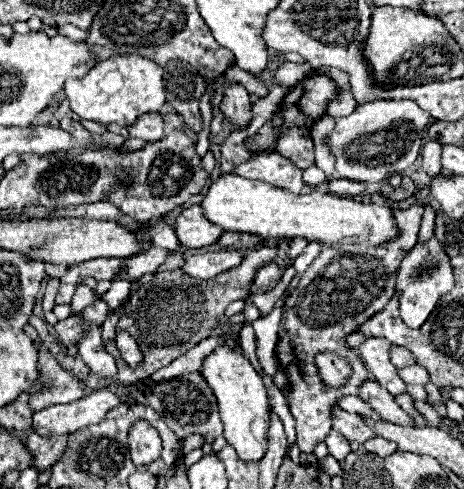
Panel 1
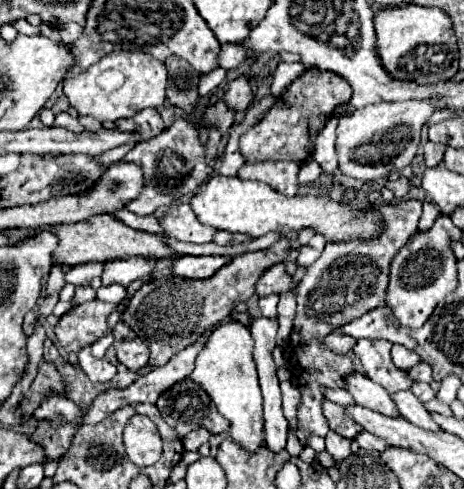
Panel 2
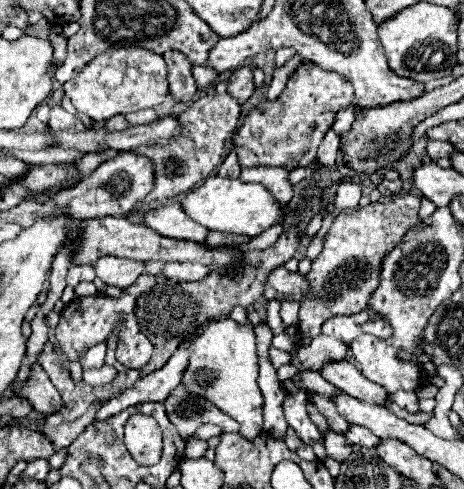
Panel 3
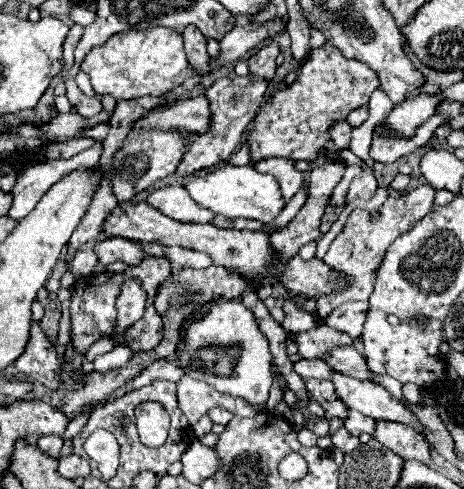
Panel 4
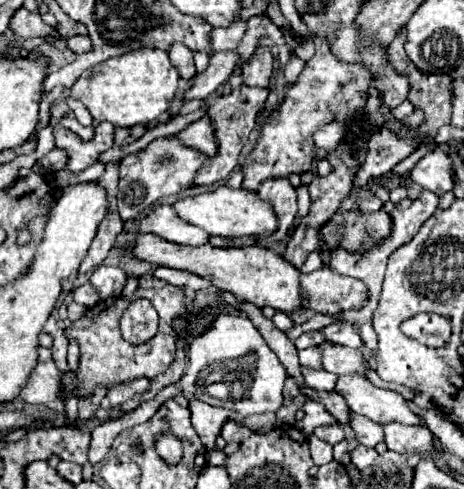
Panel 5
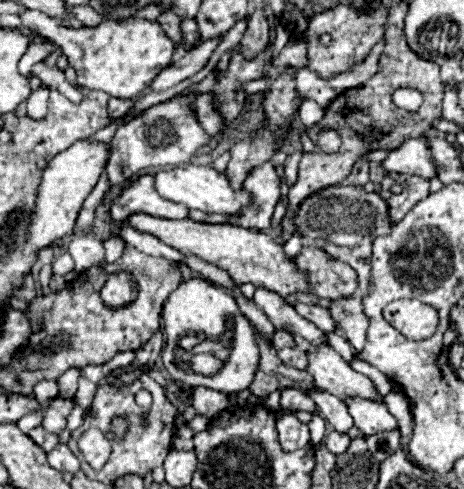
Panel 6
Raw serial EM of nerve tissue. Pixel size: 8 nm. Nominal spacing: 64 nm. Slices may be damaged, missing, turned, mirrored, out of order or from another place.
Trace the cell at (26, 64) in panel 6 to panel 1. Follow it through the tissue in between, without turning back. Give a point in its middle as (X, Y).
(151, 13)

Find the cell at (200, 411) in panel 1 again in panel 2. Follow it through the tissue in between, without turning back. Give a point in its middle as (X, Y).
(185, 408)

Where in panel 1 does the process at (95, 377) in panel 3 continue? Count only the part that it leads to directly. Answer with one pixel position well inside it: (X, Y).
(91, 349)

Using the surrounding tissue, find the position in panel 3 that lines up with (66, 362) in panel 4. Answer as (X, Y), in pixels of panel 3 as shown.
(57, 381)

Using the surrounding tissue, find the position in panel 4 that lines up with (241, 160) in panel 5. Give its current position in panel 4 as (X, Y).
(243, 141)

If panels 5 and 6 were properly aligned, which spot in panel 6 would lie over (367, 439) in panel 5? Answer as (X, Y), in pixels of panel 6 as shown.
(341, 425)

